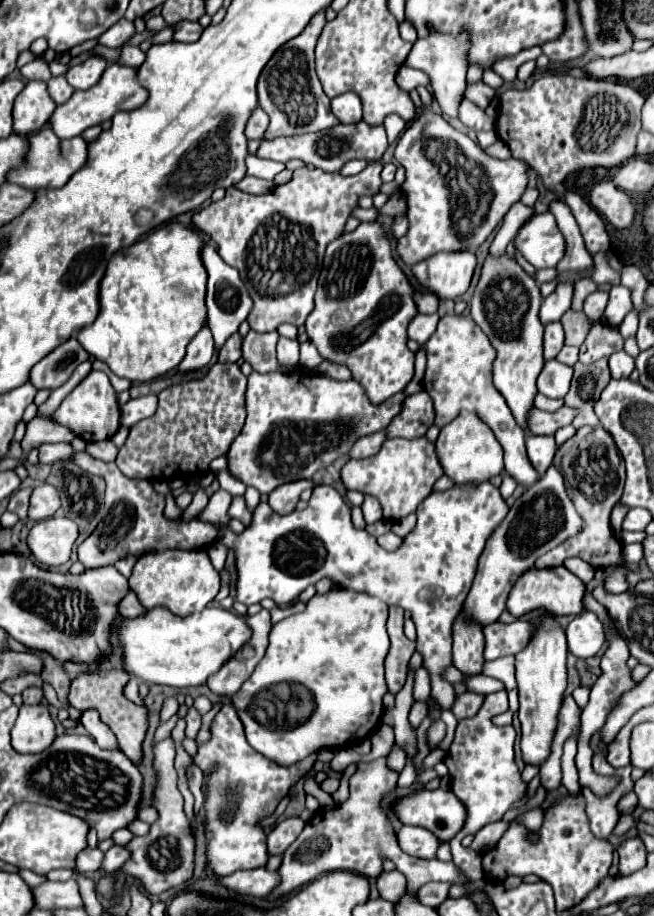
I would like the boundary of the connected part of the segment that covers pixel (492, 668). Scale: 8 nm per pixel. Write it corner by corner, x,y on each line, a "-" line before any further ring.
507,656
507,658
499,658
499,660
493,660
493,662
485,662
485,668
481,674
489,674
497,680
501,680
507,690
509,688
517,687
516,677
515,677
515,666
513,666
515,658
513,656

